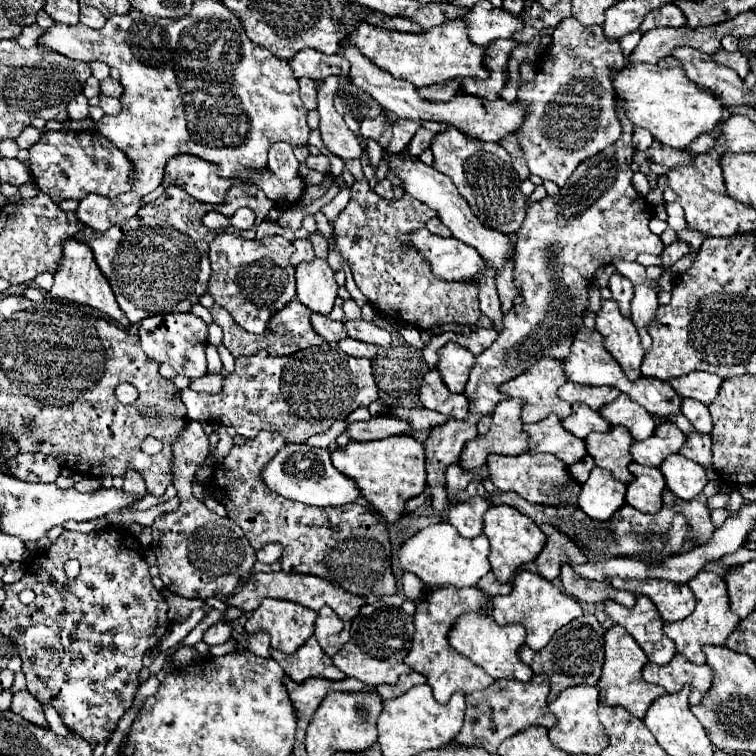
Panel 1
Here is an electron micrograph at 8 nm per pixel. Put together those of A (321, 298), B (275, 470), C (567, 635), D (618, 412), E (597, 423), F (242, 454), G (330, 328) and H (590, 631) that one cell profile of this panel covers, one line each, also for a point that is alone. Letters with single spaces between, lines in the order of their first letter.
A
B
C H
D
E
F
G

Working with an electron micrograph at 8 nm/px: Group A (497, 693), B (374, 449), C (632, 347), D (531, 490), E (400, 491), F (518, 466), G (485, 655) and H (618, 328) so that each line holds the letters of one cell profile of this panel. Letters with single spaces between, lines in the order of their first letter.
A
B E
C H
D F
G

